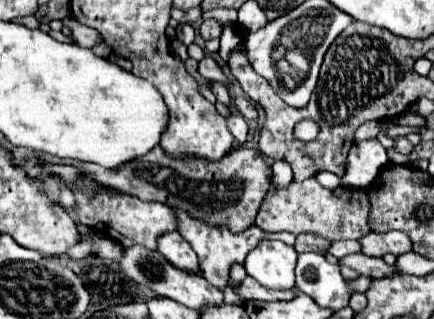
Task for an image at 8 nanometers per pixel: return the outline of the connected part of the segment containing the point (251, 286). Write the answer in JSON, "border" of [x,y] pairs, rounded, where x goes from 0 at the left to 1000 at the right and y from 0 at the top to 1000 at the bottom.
{"border":[[[569,865],[560,878],[560,897],[551,903],[551,922],[565,940],[601,940],[601,947],[638,947],[638,940],[671,940],[680,934],[675,909],[657,909],[657,915],[634,915],[634,909],[615,909],[606,903],[588,871]]]}

